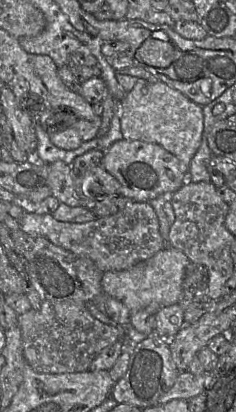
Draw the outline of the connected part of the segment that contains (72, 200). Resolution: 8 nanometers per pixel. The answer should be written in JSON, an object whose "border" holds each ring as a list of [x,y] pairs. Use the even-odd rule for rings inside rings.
{"border":[[[58,160],[49,165],[49,175],[47,186],[52,191],[52,196],[57,198],[60,203],[65,203],[71,207],[83,206],[92,209],[97,202],[83,201],[75,193],[71,165]]]}

